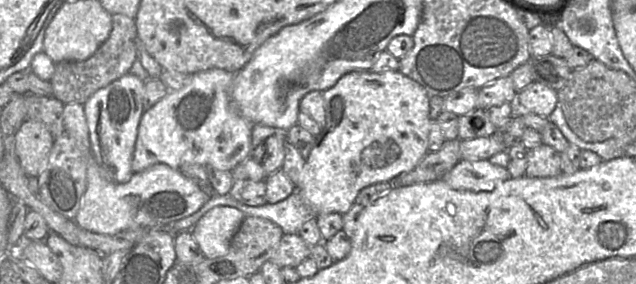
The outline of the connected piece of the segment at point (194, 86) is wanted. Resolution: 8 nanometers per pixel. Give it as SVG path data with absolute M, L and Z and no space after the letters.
M212 68L194 73L190 82L179 90L169 92L150 109L146 110L139 122L131 168L139 173L147 168L164 163L179 170L183 165L211 165L216 169L232 171L251 153L251 131L254 124L244 118L230 98L230 88L235 73Z

